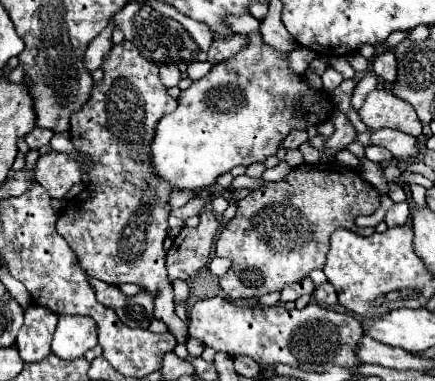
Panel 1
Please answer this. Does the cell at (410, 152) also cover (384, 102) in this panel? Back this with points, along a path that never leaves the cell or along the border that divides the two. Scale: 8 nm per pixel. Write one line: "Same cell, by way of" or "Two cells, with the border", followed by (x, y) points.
Two cells, with the border (369, 129), (392, 128), (410, 134), (411, 136), (417, 138)

